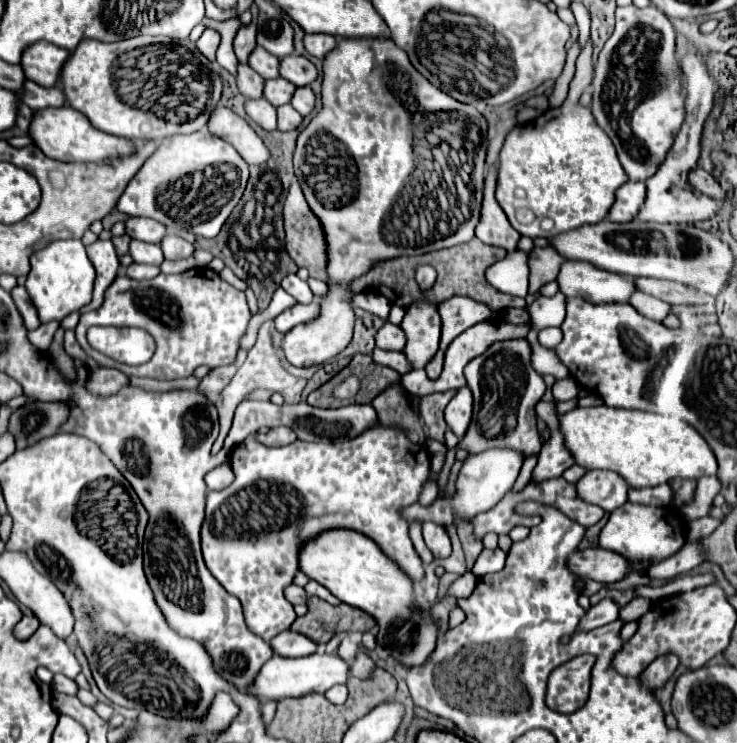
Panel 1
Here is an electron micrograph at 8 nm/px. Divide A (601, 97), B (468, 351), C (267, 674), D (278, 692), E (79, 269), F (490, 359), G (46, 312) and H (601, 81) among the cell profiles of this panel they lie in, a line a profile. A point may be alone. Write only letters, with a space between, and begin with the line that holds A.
A H
B
C D
E G
F

